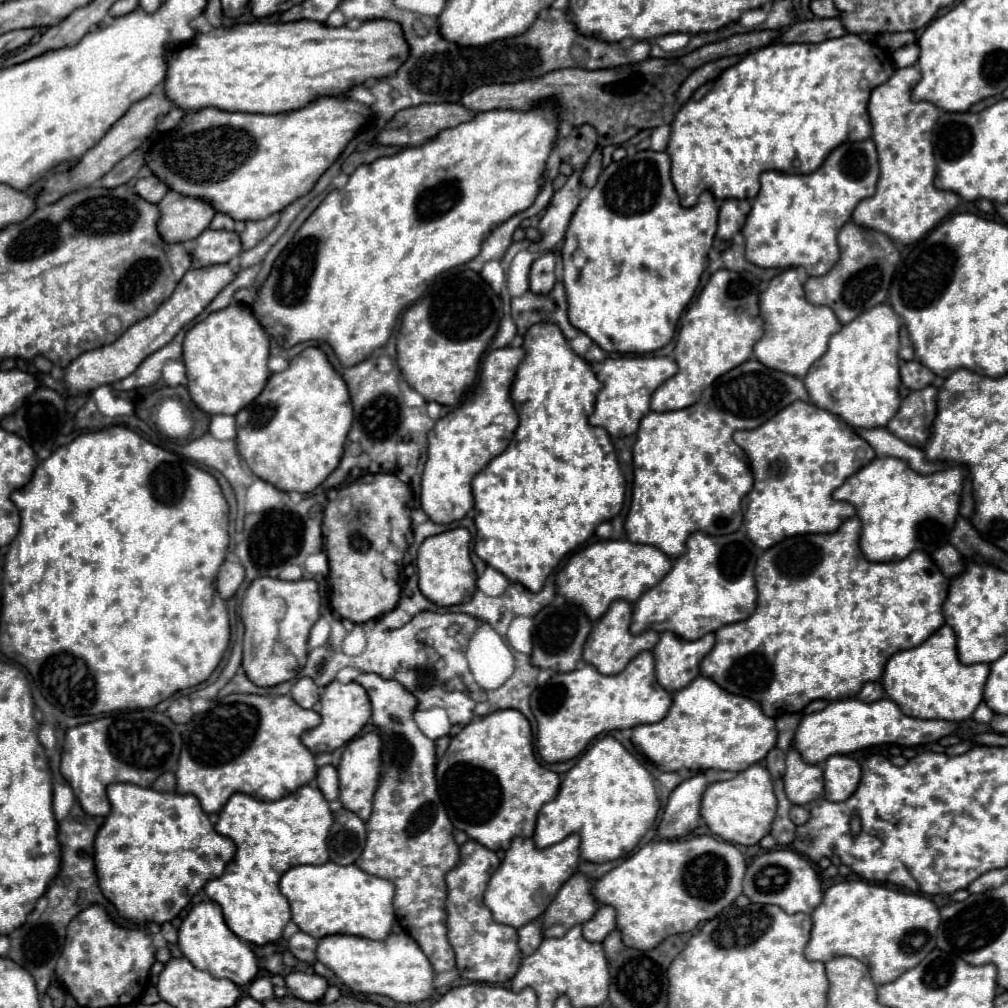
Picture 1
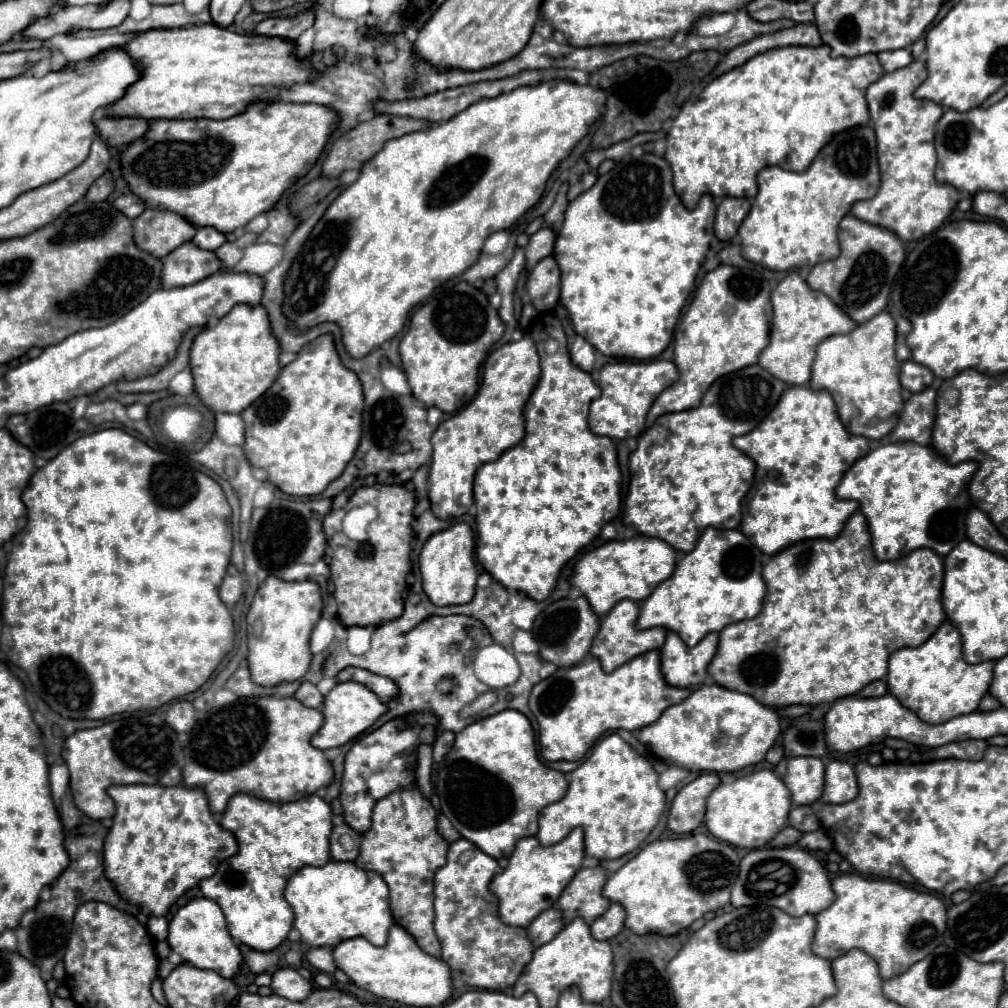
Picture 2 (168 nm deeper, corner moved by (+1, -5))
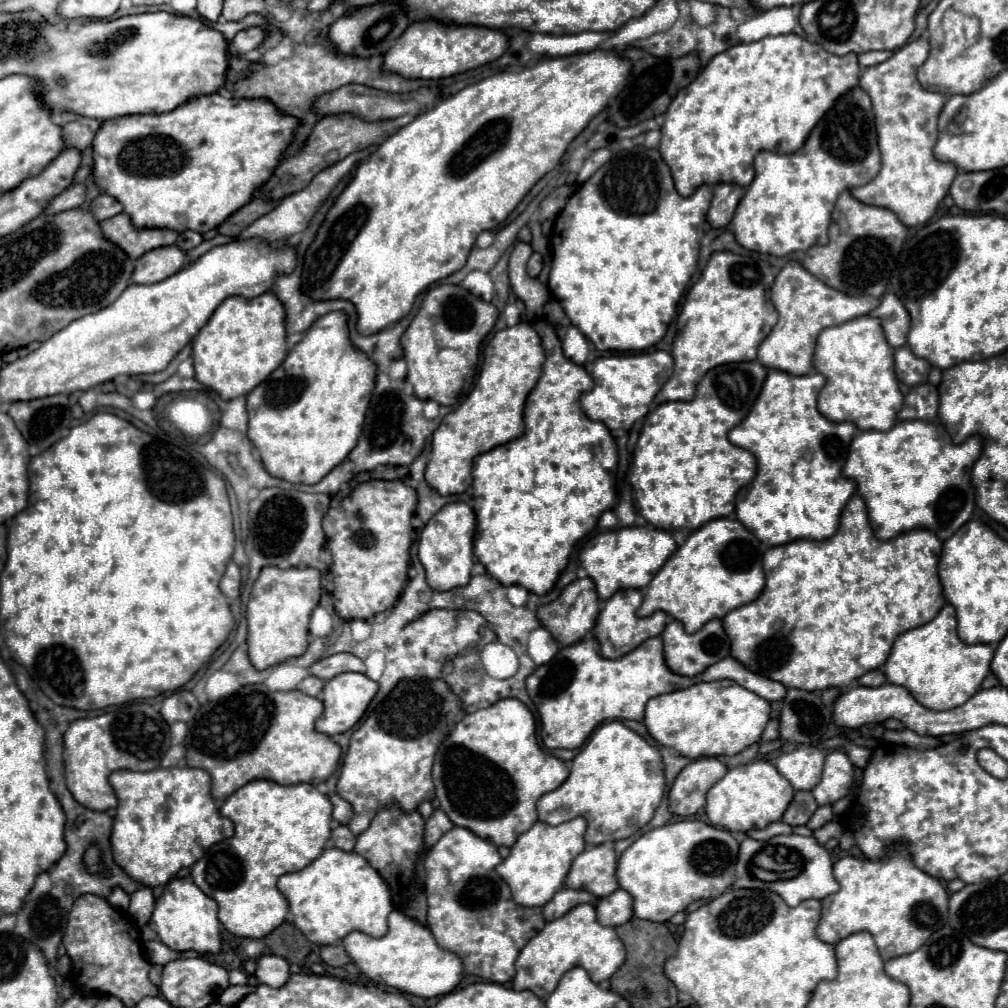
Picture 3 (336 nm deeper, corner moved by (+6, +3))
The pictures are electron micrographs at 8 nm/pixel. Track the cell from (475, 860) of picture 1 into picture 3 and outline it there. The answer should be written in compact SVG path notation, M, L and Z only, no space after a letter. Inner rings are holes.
M454 826L428 850L424 860L424 870L426 870L428 926L438 946L448 952L454 952L462 960L464 972L486 978L490 982L506 984L508 980L514 978L514 962L520 950L524 948L524 944L528 944L528 940L532 940L544 928L546 922L542 918L542 908L524 908L512 902L510 888L494 870L496 864L500 862L502 858L492 842L478 838L466 828Z

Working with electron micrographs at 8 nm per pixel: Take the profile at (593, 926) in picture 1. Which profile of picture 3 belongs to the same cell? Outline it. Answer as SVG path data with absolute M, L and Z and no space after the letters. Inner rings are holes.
M618 888L596 904L596 918L604 926L620 926L632 918L632 896Z

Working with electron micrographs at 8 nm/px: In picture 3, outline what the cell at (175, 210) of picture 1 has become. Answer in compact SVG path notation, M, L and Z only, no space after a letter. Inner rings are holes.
M116 214L114 218L108 218L102 222L104 236L118 244L132 260L144 256L144 252L150 252L160 246L176 244L176 230L170 228L136 228L128 214Z

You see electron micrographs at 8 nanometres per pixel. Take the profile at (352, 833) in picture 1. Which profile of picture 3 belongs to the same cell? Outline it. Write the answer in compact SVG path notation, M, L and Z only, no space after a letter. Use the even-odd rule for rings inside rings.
M340 824L338 828L332 830L330 840L334 842L336 848L340 848L340 850L344 850L344 852L352 852L352 850L354 850L354 844L356 844L356 836L354 836L354 834L348 830L348 826L344 826L344 824Z

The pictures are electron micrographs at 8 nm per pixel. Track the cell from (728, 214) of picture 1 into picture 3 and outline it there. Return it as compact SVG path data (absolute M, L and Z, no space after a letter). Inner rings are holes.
M718 184L708 210L708 222L712 228L726 228L736 212L736 204L742 200L744 188L738 184Z

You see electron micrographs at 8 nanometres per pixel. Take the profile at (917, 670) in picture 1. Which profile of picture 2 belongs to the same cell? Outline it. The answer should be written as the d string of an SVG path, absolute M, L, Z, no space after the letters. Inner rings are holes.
M945 620L937 632L917 648L899 648L889 658L887 686L907 708L913 708L921 720L941 724L953 716L975 712L987 694L993 678L993 662L967 664L961 656L961 634L953 622Z

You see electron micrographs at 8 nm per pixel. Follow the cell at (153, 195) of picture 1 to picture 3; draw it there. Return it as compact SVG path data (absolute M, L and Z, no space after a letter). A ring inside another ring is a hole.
M100 194L98 198L92 200L92 212L94 212L94 216L96 216L98 220L112 218L112 216L120 214L122 210L124 210L122 204L120 204L116 198L108 196L108 194Z

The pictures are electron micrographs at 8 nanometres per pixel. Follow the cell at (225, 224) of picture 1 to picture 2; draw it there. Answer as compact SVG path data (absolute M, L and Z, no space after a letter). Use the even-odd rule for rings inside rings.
M199 228L191 242L203 250L217 250L225 242L225 234L217 232L215 228Z

